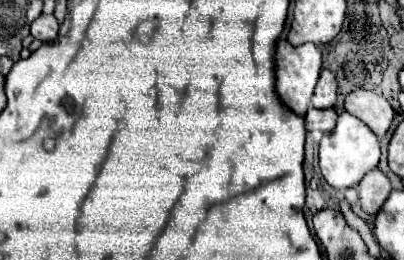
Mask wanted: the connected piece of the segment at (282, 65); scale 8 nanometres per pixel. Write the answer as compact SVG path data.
M287 40L277 44L277 94L295 114L305 116L321 72L321 52L315 44L291 46Z

